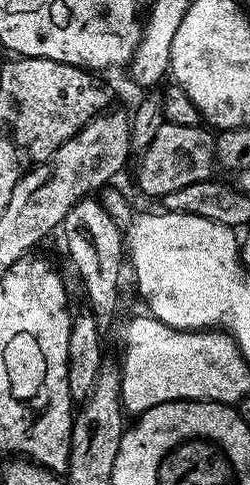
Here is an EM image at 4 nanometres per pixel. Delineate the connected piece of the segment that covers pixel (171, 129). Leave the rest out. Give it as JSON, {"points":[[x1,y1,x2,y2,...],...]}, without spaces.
{"points":[[165,121,162,129,158,129,154,141,139,156,140,164,136,167,136,183,144,195,162,197,166,193,174,193,174,189,182,189,182,185,190,185,198,181,213,178,217,170,216,141,211,130,203,126,174,125]]}

